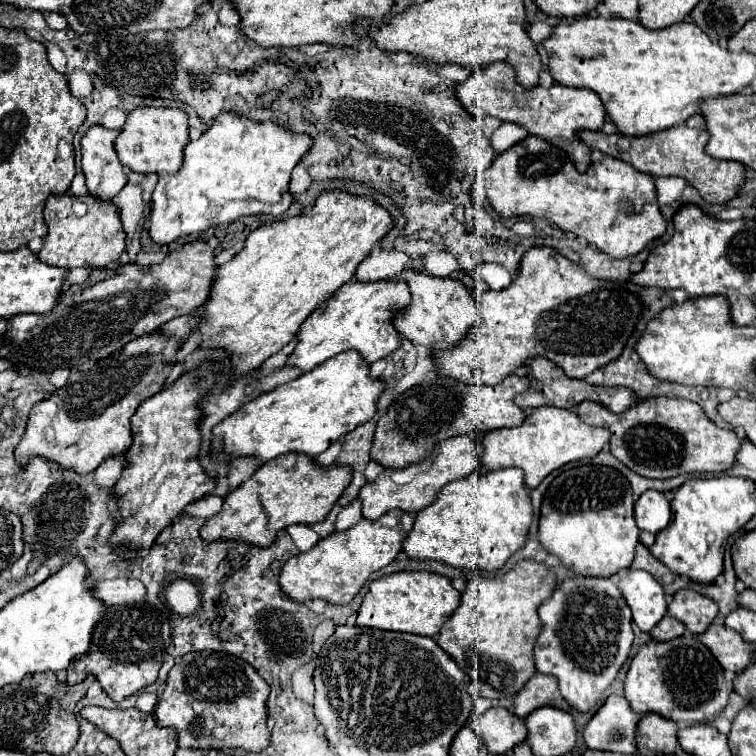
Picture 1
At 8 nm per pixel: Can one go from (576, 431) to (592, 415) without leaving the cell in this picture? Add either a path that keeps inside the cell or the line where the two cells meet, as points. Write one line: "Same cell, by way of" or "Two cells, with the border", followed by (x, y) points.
Two cells, with the border (574, 410), (583, 423), (593, 427), (604, 427), (611, 432), (610, 444), (608, 446)

